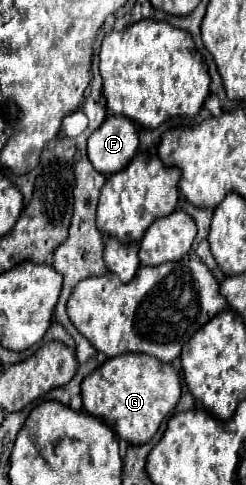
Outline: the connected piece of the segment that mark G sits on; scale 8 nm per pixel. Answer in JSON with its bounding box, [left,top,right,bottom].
[81,353,181,445]

